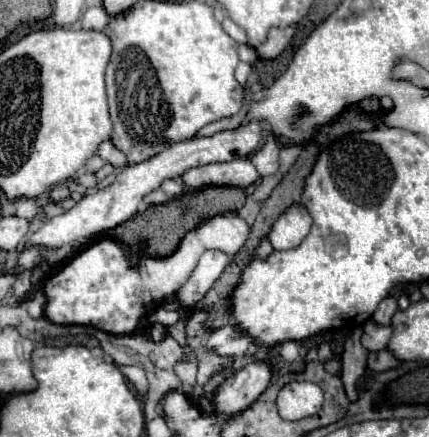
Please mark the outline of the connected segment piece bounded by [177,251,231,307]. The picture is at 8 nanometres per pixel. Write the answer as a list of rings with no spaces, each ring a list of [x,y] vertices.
[[[205,251],[197,263],[197,269],[177,293],[179,303],[185,307],[193,307],[195,303],[199,303],[211,289],[211,285],[219,279],[229,261],[229,255],[225,255],[223,251]]]

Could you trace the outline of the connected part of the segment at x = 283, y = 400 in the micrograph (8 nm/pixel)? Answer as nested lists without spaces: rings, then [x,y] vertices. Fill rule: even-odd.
[[[291,381],[287,383],[277,397],[277,409],[281,419],[297,421],[309,415],[317,415],[323,407],[323,391],[317,383],[309,381]]]

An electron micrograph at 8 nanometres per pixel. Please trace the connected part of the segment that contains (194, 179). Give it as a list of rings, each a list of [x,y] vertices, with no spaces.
[[[235,159],[229,163],[191,167],[189,171],[185,171],[185,175],[181,179],[191,189],[199,189],[205,185],[249,187],[259,179],[259,173],[249,159]]]

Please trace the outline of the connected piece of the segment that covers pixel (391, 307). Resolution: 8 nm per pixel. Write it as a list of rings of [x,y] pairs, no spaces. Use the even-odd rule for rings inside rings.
[[[387,297],[387,299],[383,299],[379,303],[379,307],[377,307],[377,311],[373,313],[371,319],[377,325],[389,325],[391,323],[391,317],[395,315],[395,311],[397,311],[397,301],[393,297]]]

